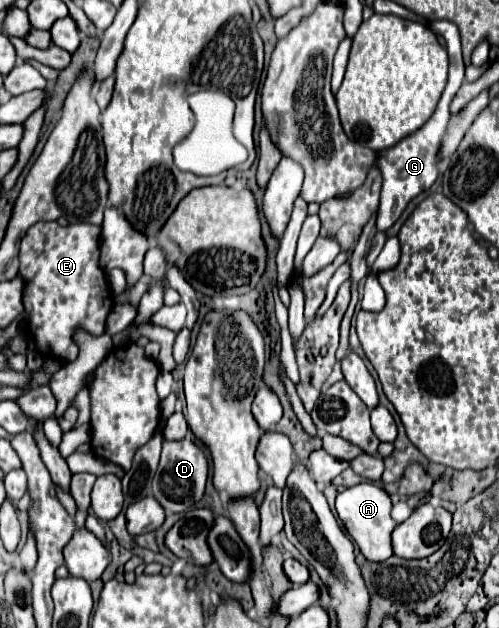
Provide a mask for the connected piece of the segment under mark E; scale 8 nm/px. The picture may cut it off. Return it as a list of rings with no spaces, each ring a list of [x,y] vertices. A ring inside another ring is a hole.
[[[37,222],[25,238],[21,240],[19,250],[19,276],[25,276],[25,292],[23,306],[29,312],[29,334],[37,342],[37,350],[43,354],[53,354],[65,362],[71,362],[79,356],[79,346],[73,340],[77,330],[85,330],[91,336],[101,336],[105,332],[105,320],[113,308],[113,296],[105,278],[105,272],[99,266],[99,240],[101,228],[93,228],[93,224],[69,224],[59,226],[57,222]]]

